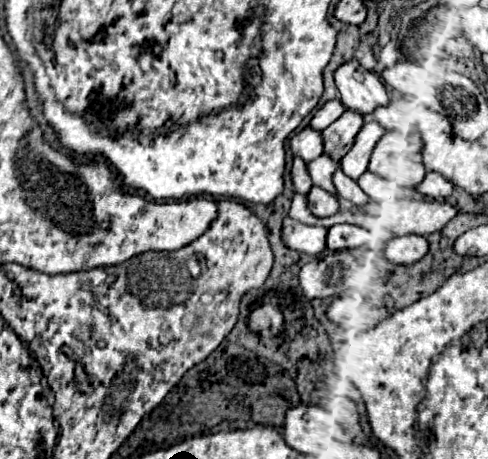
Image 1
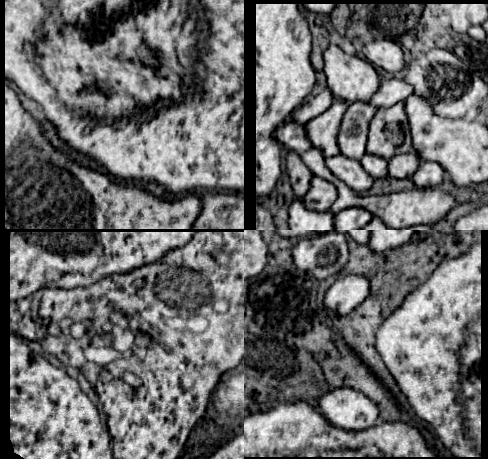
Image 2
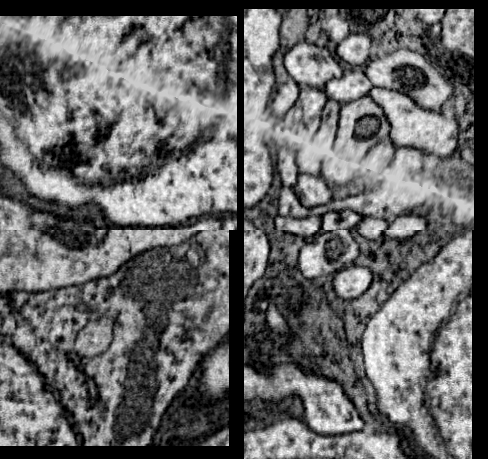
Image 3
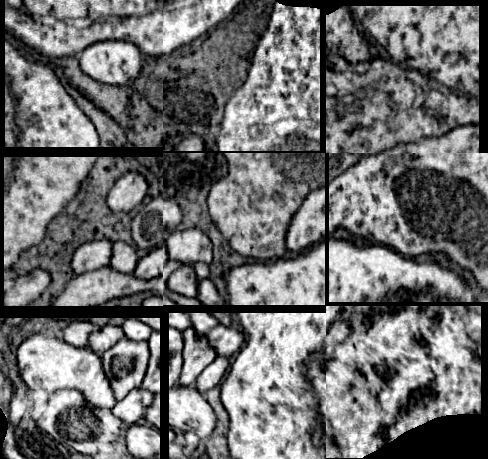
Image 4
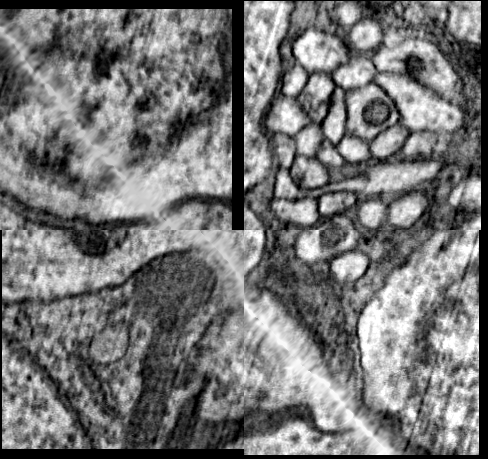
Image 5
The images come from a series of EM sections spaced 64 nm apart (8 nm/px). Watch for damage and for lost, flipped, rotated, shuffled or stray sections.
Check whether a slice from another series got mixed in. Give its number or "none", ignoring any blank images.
none

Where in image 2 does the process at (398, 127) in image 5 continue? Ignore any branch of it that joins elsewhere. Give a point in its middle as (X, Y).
(399, 166)

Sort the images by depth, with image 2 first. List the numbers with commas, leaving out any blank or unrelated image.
2, 4, 1, 3, 5

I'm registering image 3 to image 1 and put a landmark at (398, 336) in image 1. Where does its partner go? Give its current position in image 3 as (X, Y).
(403, 316)

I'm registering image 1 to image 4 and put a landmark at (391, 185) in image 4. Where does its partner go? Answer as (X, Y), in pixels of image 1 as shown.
(94, 225)

